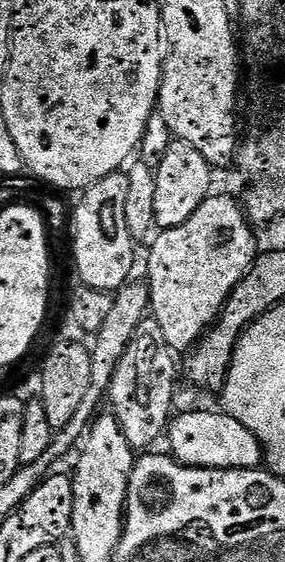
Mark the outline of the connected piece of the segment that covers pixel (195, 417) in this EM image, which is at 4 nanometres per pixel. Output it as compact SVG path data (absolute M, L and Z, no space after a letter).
M191 410L188 414L179 414L170 419L169 438L171 450L176 462L184 466L200 466L203 470L254 470L264 461L265 451L260 446L257 436L233 420L225 412L214 414L211 410Z

